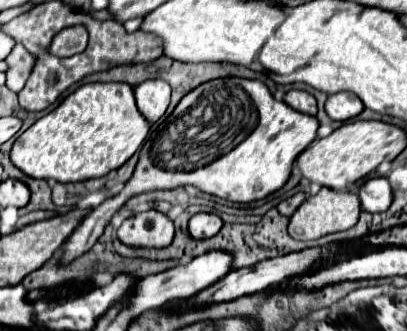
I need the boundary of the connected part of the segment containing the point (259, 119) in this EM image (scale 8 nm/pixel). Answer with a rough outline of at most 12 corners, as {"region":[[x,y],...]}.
{"region":[[248,78],[190,90],[132,178],[62,248],[88,252],[152,190],[230,202],[282,188],[318,120]]}

